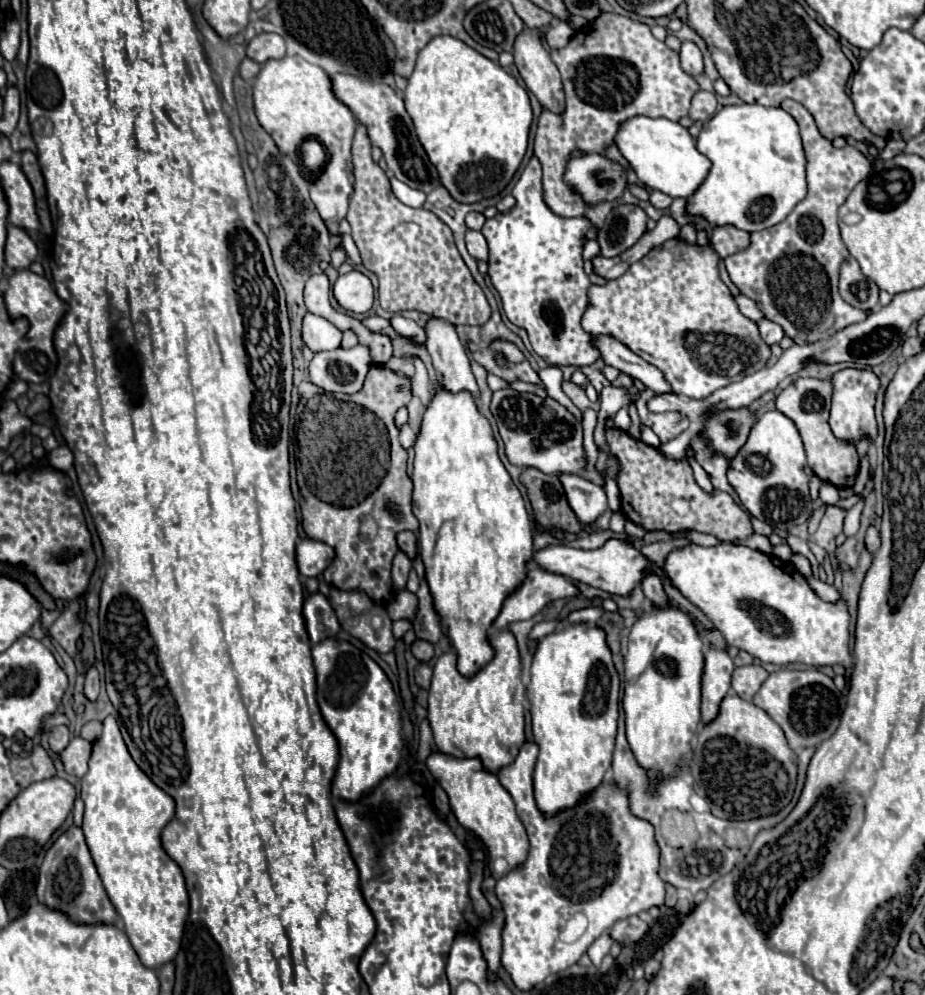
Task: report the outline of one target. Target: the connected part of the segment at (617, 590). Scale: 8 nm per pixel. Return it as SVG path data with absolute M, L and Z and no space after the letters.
M615 538L605 542L605 546L591 550L591 552L575 552L575 548L569 548L563 544L551 544L551 546L537 550L533 554L533 562L539 564L547 572L561 574L565 578L579 580L593 588L601 588L609 594L621 594L621 596L629 594L635 588L635 584L643 580L645 570L651 566L631 542L621 542Z

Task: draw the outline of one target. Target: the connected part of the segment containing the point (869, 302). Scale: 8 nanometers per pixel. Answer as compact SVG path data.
M849 256L843 264L841 264L841 276L839 276L839 294L841 298L861 310L873 310L879 302L877 294L879 288L873 280L869 280L867 276L863 276L857 260L853 256Z

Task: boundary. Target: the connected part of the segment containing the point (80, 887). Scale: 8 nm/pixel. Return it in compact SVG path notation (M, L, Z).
M71 826L65 830L53 846L47 850L43 864L39 868L39 882L37 882L37 898L39 902L65 912L75 922L83 924L115 924L117 914L115 908L101 884L89 848L85 844L85 836L79 826Z

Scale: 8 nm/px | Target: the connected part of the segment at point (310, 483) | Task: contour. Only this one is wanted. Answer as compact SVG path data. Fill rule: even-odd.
M371 364L365 384L355 394L333 394L317 388L311 382L299 384L301 402L297 406L297 444L299 444L299 462L305 482L299 484L303 494L301 514L303 514L303 530L309 538L321 540L335 548L335 560L325 570L325 582L337 586L341 590L363 590L375 602L387 604L393 596L391 590L391 562L399 552L397 532L401 530L417 530L417 518L411 512L411 490L413 484L407 476L407 452L399 444L399 430L393 422L395 412L401 406L407 406L411 400L411 378L399 376L397 372ZM397 490L401 490L401 522L395 520L387 510L387 498L395 498ZM361 514L369 514L377 520L379 532L371 542L359 540L359 518Z

